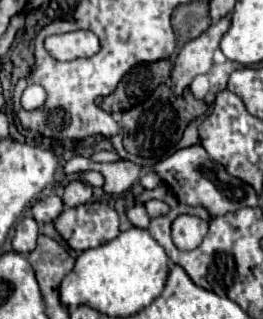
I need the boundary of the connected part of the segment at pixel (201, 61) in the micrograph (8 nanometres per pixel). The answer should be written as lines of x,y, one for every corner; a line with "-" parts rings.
224,16
216,24
212,24
206,32
202,32
198,38
182,46
170,76
172,90
176,96
180,96
198,74
206,74
212,68
212,54
218,48
220,38
228,30
228,26
230,20

